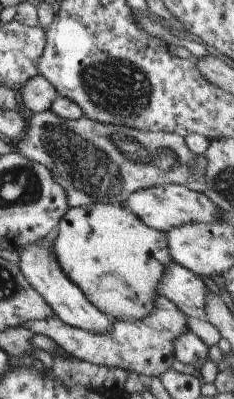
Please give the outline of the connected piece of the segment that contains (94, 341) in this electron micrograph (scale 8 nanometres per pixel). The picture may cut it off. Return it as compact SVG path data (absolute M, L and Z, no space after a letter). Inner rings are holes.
M164 296L155 298L155 305L150 316L140 322L124 322L113 320L111 330L105 334L93 334L80 328L62 323L56 316L53 318L26 322L22 326L33 334L46 335L56 343L62 351L99 366L117 367L124 371L134 371L138 376L159 377L171 368L176 361L173 352L173 341L189 331L187 316L184 315L169 299Z

